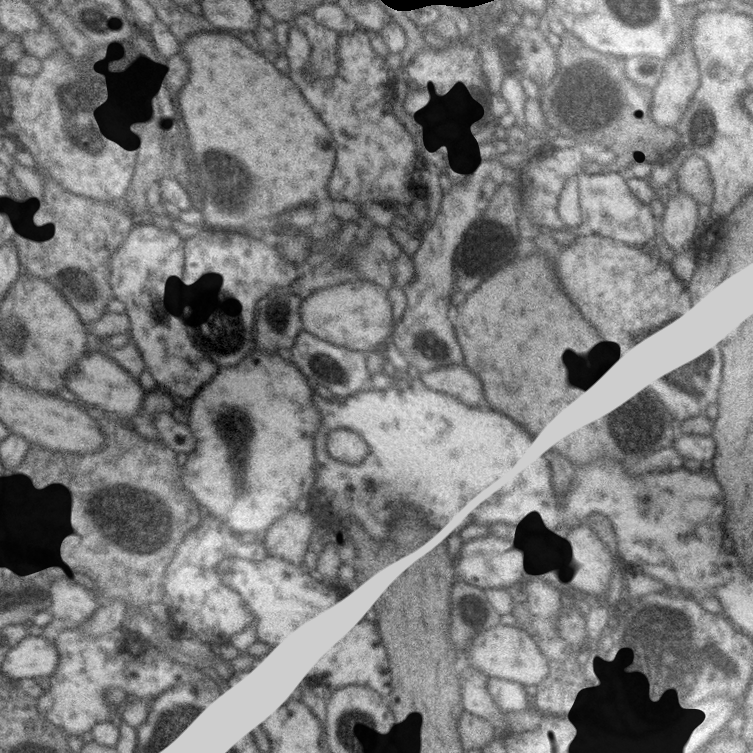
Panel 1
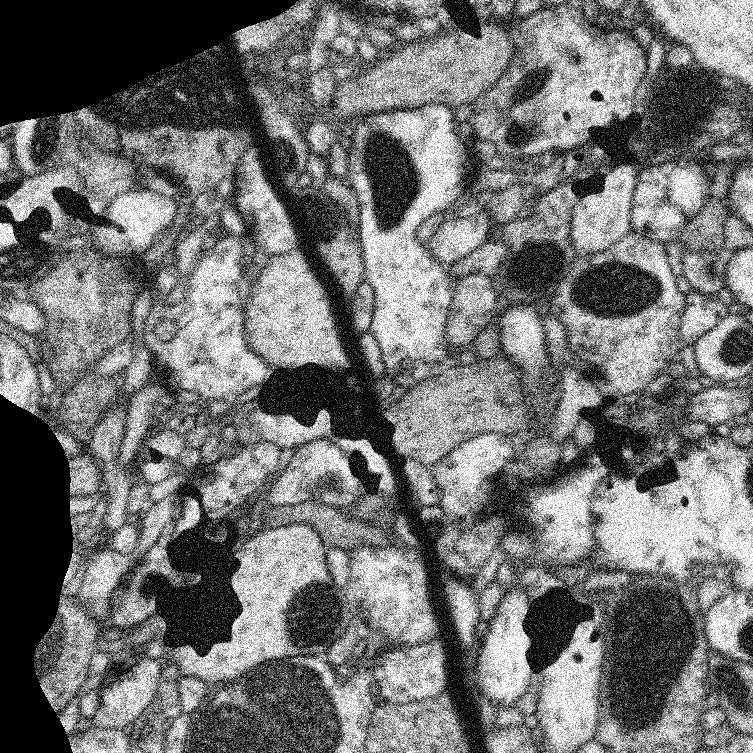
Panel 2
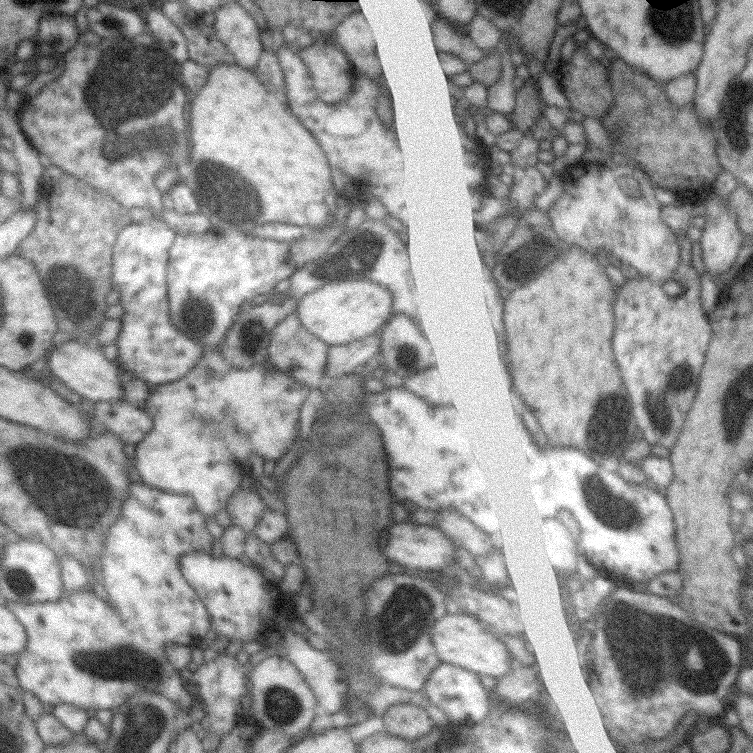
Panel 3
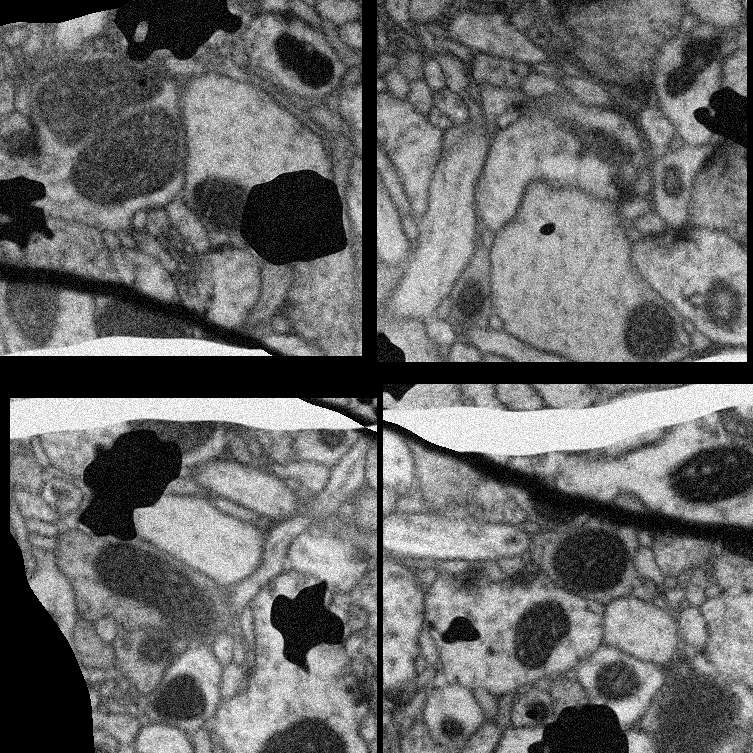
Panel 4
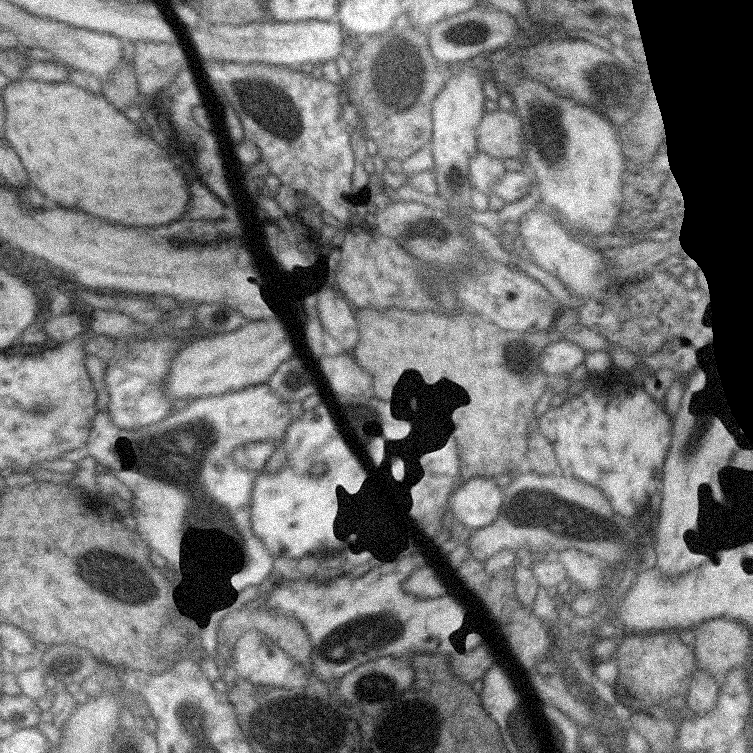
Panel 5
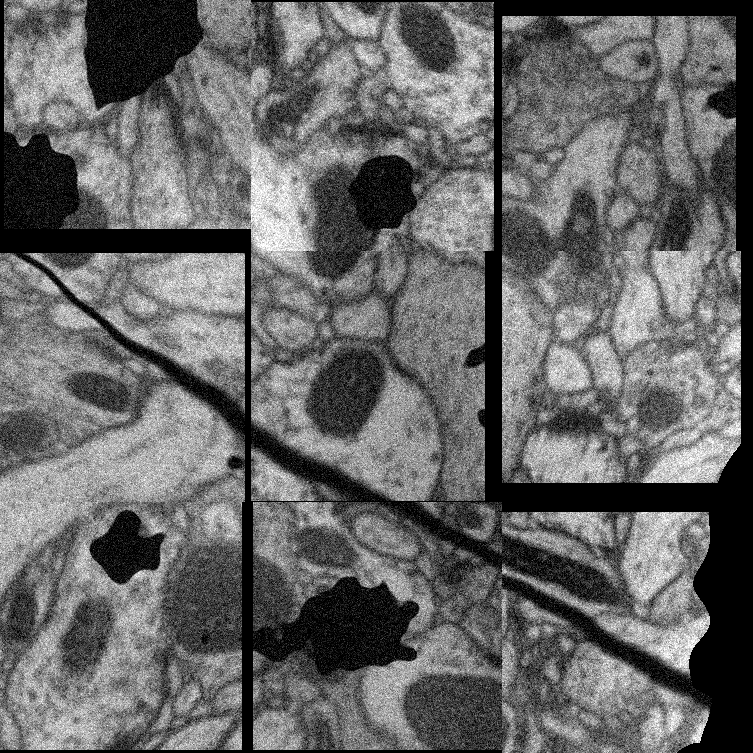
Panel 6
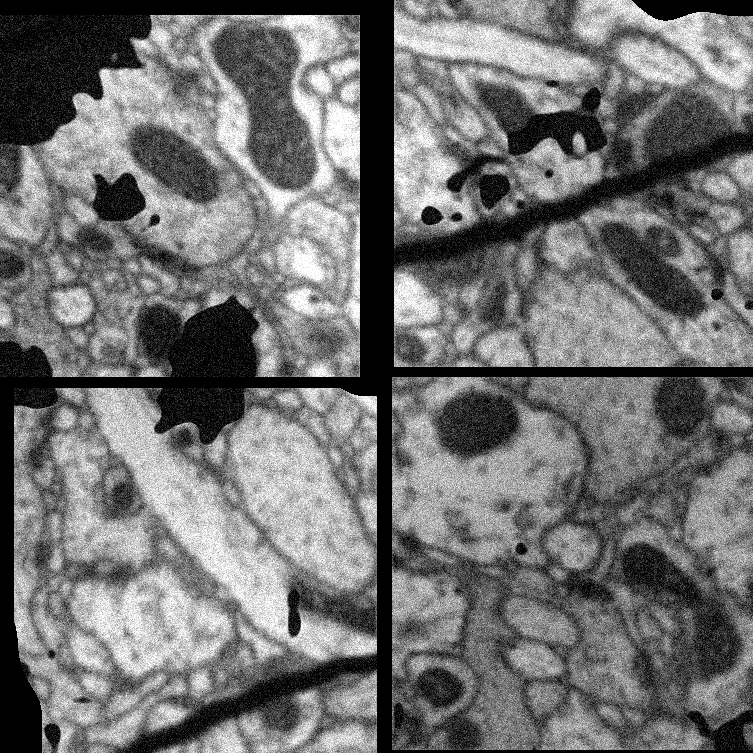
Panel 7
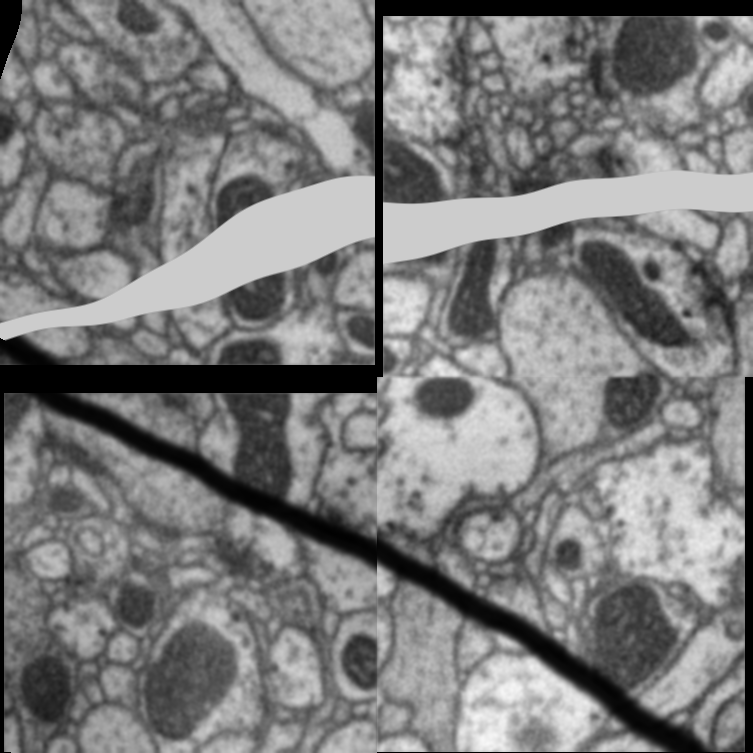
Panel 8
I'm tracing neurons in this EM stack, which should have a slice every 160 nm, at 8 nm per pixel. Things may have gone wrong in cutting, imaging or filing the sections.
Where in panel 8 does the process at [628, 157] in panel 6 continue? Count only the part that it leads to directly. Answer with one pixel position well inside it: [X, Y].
[738, 147]

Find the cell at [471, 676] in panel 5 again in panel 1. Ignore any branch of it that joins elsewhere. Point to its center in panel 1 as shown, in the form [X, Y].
[474, 734]

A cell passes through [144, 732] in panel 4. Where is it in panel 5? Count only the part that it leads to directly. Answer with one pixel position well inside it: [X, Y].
[27, 747]

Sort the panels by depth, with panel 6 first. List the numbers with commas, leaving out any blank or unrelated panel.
6, 5, 7, 8, 1, 3, 2, 4

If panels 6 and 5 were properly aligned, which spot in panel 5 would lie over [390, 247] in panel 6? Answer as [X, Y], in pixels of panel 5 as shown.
[328, 322]

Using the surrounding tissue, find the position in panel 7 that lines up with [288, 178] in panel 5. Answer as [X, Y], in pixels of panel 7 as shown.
[526, 191]

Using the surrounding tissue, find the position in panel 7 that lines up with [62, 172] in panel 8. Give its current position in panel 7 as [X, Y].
[96, 730]

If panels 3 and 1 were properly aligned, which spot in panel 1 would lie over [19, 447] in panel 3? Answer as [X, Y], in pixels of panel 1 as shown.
[81, 484]

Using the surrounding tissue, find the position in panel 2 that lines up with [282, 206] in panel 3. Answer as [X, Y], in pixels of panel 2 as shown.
[301, 571]

